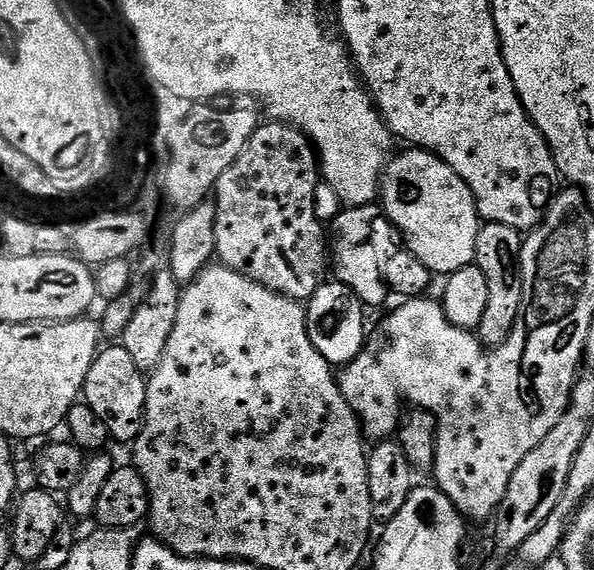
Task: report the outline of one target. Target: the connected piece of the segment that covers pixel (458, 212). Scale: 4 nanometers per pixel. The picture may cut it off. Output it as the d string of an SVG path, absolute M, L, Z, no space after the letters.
M411 147L386 165L380 185L380 204L388 219L401 230L405 247L431 274L445 278L474 263L480 227L478 204L472 190L440 157L424 148Z

